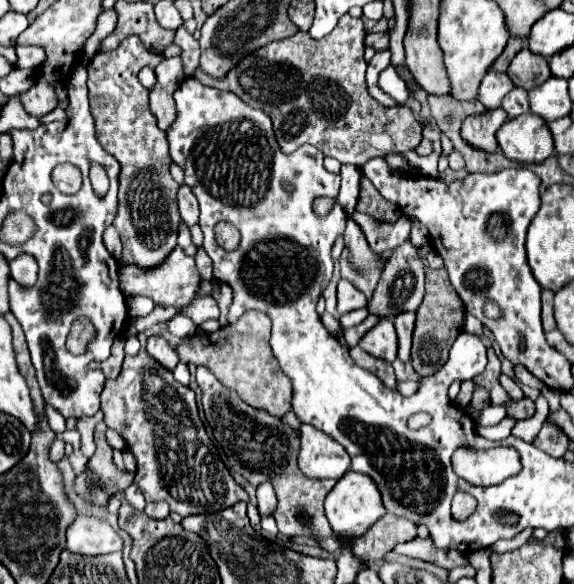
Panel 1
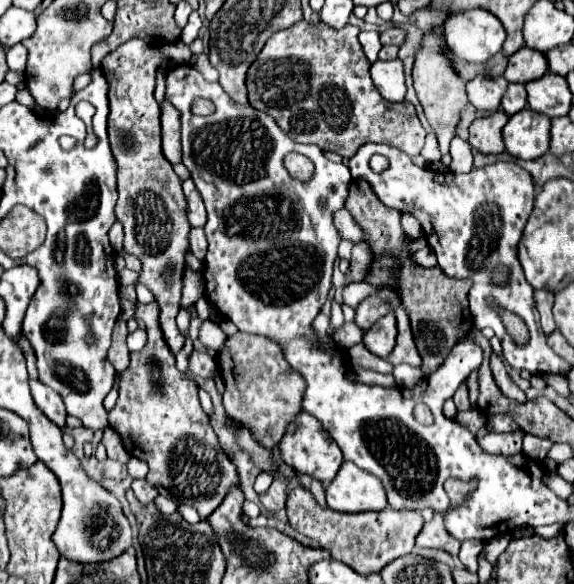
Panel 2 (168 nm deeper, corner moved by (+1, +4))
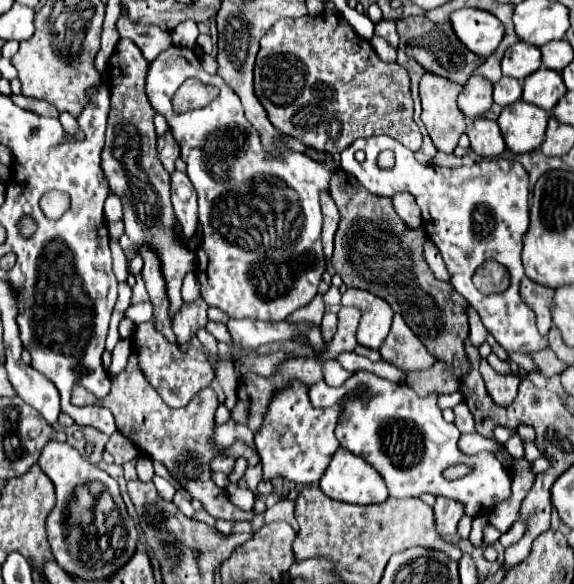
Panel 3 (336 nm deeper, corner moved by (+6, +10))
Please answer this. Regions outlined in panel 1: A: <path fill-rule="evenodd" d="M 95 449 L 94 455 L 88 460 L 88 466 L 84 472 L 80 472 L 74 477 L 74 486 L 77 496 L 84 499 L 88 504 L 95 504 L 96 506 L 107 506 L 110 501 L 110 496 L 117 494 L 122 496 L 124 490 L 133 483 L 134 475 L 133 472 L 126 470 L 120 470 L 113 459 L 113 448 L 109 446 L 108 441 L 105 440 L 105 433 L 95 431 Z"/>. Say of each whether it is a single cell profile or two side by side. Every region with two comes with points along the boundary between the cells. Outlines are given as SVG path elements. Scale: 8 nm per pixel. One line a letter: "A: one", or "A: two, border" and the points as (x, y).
A: one

